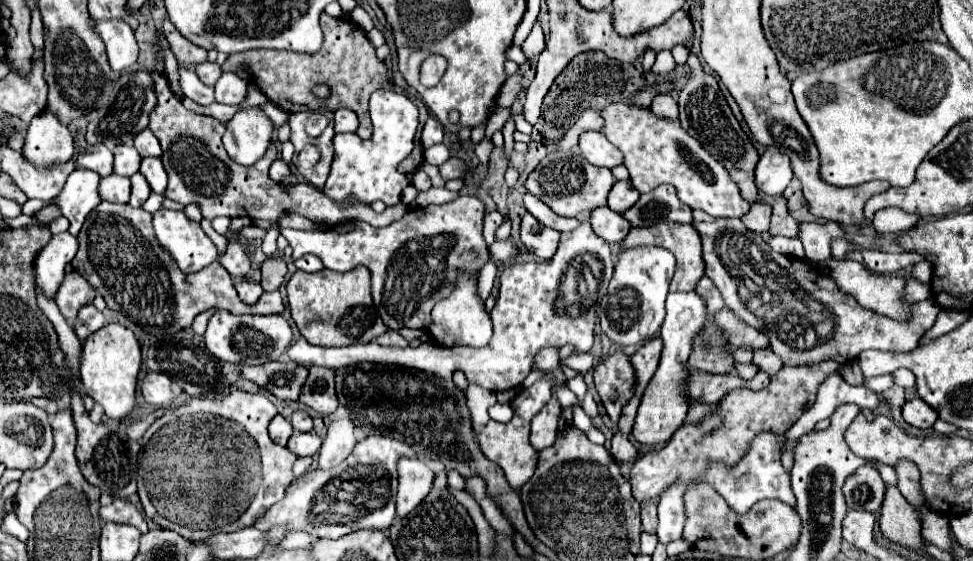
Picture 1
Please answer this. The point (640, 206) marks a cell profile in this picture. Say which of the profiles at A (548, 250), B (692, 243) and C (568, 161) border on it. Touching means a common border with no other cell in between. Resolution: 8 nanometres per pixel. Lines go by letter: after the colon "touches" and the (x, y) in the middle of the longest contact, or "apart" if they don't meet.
A: apart
B: touches (660, 222)
C: apart

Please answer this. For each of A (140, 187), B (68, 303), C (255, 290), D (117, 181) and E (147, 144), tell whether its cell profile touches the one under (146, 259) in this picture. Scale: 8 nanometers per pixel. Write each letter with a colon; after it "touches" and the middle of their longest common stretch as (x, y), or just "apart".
A: touches (134, 206)
B: touches (86, 280)
C: touches (240, 298)
D: touches (113, 202)
E: apart

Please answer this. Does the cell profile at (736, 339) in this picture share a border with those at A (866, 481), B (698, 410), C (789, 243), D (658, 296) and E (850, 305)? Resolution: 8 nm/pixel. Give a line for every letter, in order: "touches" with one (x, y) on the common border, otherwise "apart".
A: apart
B: apart
C: apart
D: apart
E: touches (748, 324)

